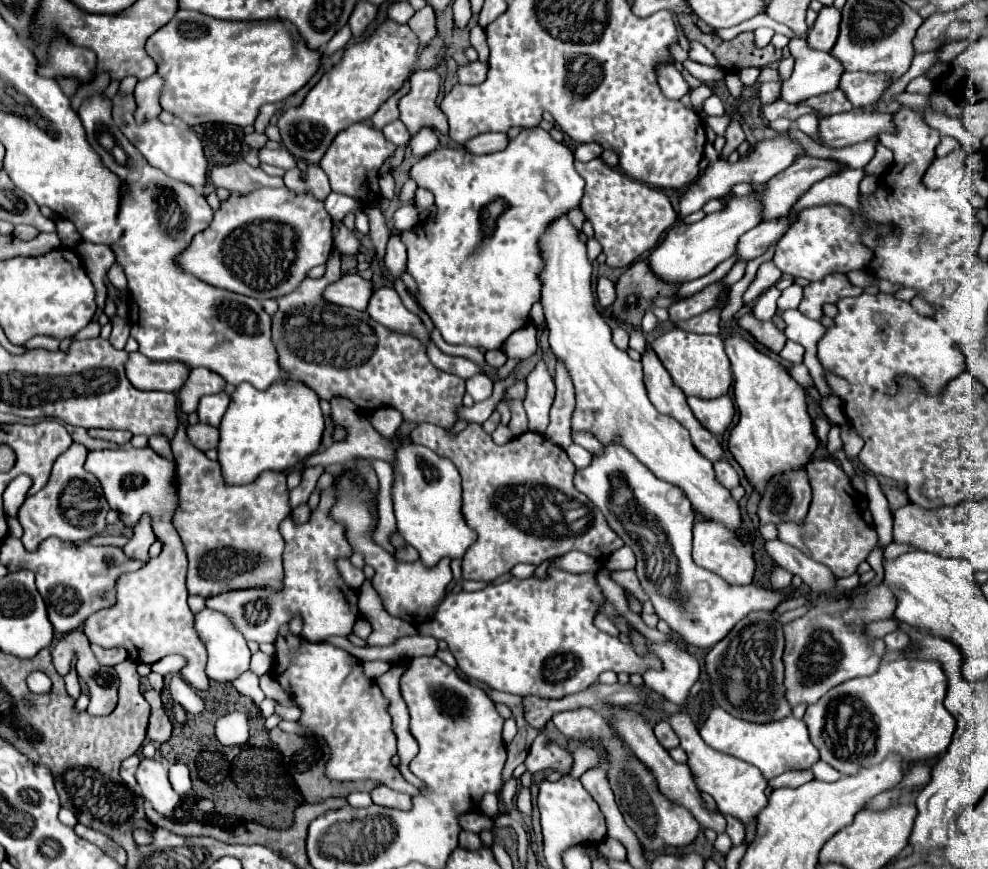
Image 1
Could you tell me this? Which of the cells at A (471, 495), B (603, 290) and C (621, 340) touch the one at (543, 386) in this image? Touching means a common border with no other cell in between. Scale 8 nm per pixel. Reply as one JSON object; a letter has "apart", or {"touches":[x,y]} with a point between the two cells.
{"A":{"touches":[536,432]},"B":"apart","C":"apart"}

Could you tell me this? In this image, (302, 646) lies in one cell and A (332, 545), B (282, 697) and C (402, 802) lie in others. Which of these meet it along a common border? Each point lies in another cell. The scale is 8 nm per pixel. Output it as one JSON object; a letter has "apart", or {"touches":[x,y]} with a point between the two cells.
{"A":{"touches":[309,640]},"B":{"touches":[283,688]},"C":{"touches":[397,789]}}

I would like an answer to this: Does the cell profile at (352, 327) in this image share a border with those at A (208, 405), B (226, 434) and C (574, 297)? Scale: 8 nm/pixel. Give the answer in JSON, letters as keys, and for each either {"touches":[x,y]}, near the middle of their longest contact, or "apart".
{"A":"apart","B":{"touches":[307,385]},"C":"apart"}

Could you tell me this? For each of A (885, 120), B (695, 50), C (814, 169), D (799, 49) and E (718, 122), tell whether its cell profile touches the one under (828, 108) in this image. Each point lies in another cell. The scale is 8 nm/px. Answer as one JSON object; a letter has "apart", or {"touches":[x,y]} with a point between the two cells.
{"A":{"touches":[837,113]},"B":"apart","C":"apart","D":{"touches":[820,95]},"E":"apart"}

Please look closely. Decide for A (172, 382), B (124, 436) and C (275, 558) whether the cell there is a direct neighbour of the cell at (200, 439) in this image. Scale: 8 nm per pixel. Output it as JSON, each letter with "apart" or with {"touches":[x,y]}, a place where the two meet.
{"A":"apart","B":"apart","C":{"touches":[191,442]}}

